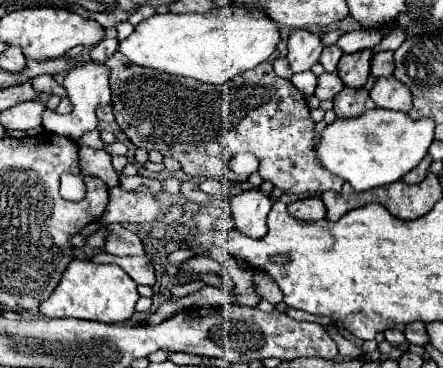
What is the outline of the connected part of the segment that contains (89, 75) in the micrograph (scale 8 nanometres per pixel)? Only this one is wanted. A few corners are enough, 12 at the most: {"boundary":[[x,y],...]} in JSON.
{"boundary":[[89,60],[67,72],[71,114],[43,113],[43,128],[77,140],[111,102],[109,68]]}

